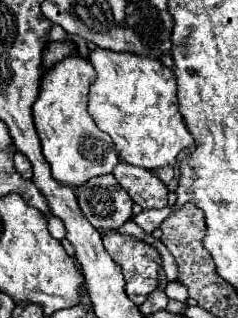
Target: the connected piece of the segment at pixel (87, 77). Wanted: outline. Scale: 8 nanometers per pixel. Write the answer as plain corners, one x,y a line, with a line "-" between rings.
65,57
53,69
43,73
41,91
33,105
33,117
41,139
43,157
51,165
53,177
69,187
81,187
93,177
107,175
119,163
119,155
113,149
111,137
97,129
87,111
89,87
93,81
95,71
87,59

